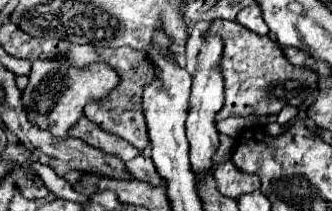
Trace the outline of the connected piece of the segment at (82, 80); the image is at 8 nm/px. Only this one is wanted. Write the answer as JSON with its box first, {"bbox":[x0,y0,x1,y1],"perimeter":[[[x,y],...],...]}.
{"bbox":[22,62,118,136],"perimeter":[[[32,62],[32,74],[28,88],[22,92],[22,102],[30,122],[52,132],[52,136],[66,136],[66,132],[84,114],[84,106],[90,100],[102,98],[118,82],[116,70],[104,64],[96,64],[86,70],[76,70],[68,62]]]}

